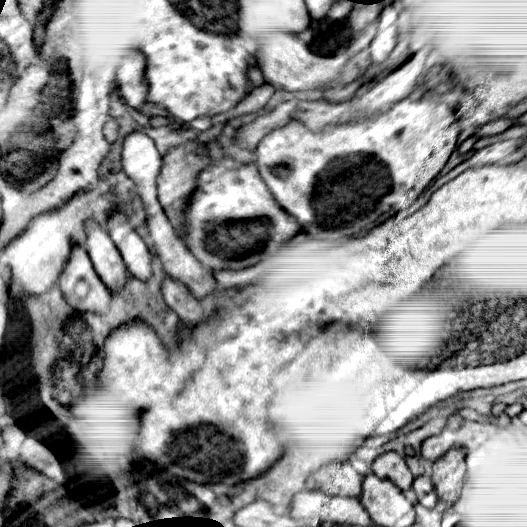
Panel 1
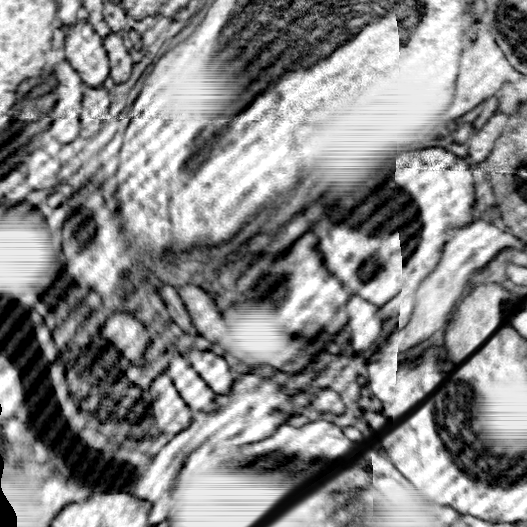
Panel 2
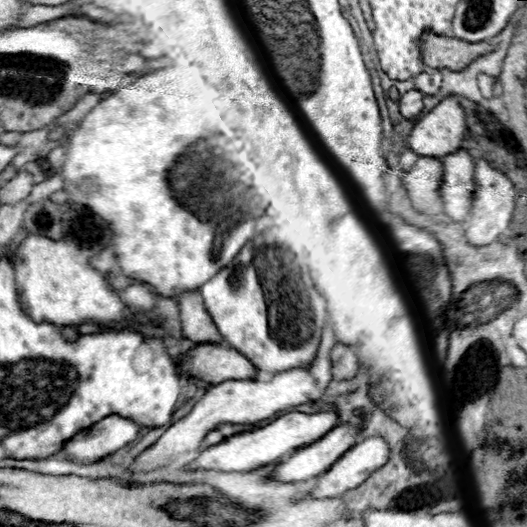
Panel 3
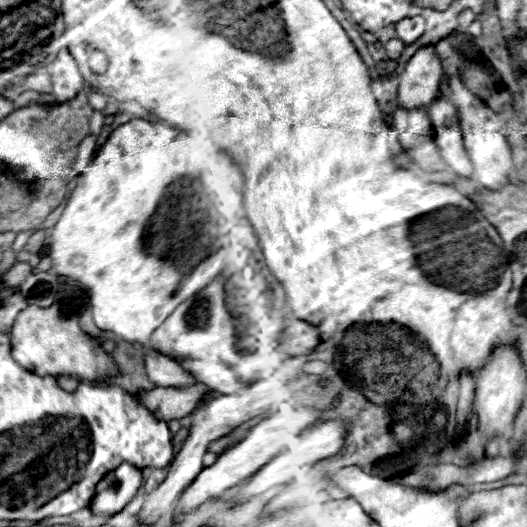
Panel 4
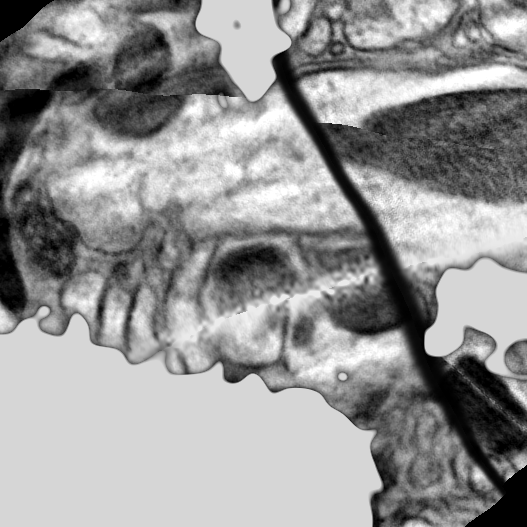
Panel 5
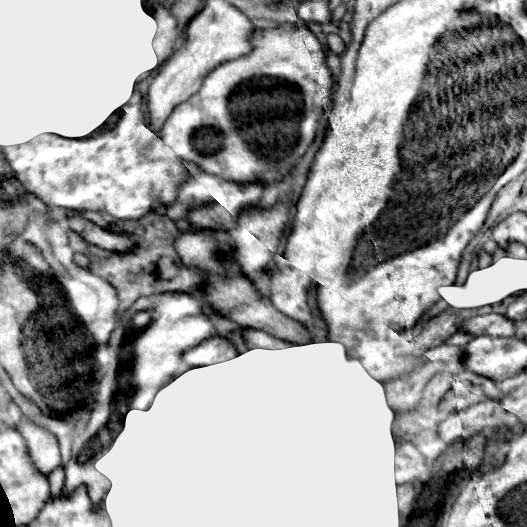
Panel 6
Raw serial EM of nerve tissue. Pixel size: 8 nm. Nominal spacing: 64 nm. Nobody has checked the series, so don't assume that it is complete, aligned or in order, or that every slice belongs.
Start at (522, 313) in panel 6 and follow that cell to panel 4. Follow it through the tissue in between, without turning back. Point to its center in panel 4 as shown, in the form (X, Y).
(410, 30)

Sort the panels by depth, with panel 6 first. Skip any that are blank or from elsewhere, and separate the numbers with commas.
6, 2, 1, 5, 3, 4

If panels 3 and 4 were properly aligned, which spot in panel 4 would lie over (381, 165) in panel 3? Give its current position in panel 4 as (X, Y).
(378, 129)

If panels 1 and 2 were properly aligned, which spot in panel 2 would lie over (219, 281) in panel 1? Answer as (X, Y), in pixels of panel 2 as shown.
(210, 291)

